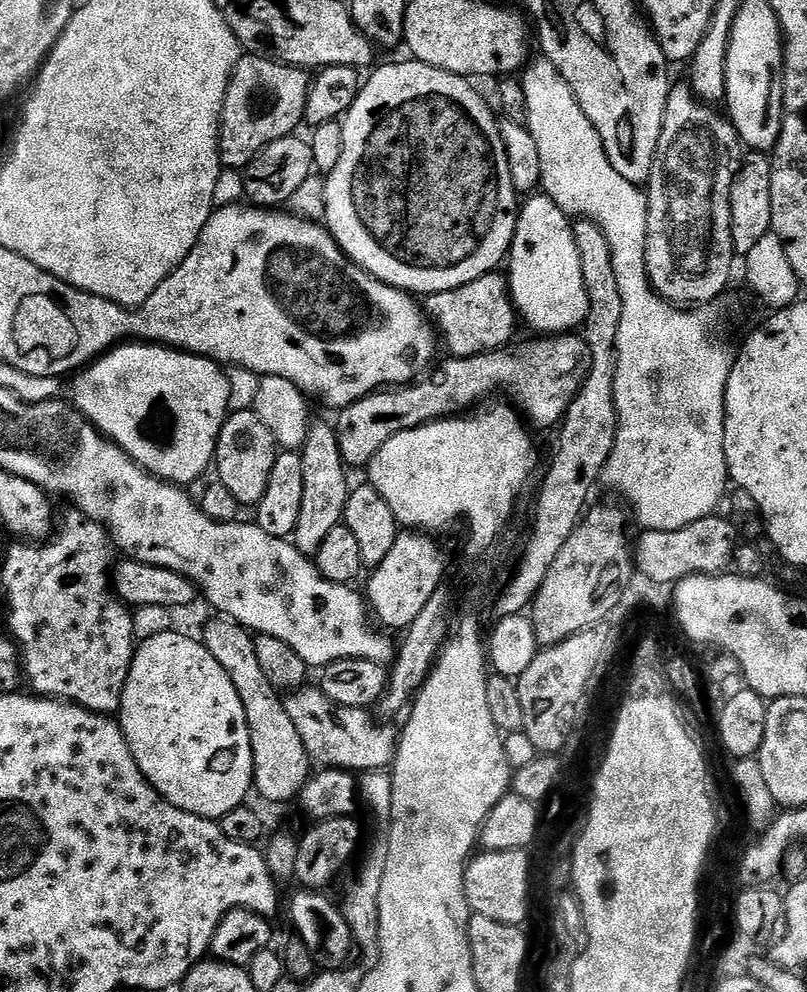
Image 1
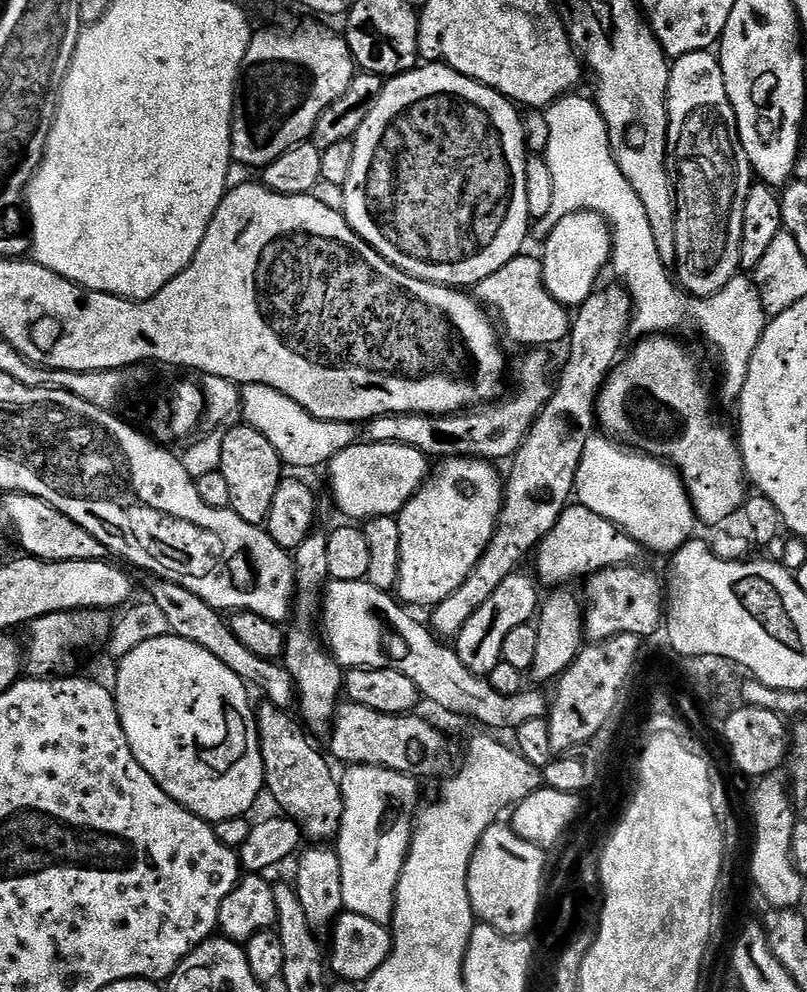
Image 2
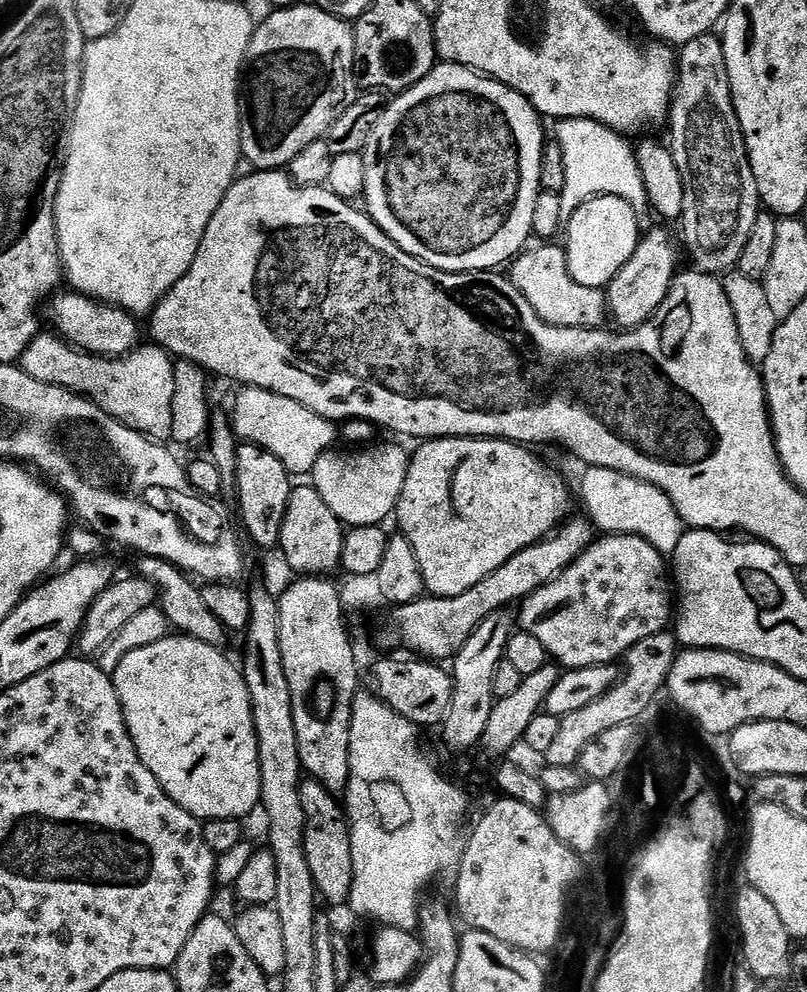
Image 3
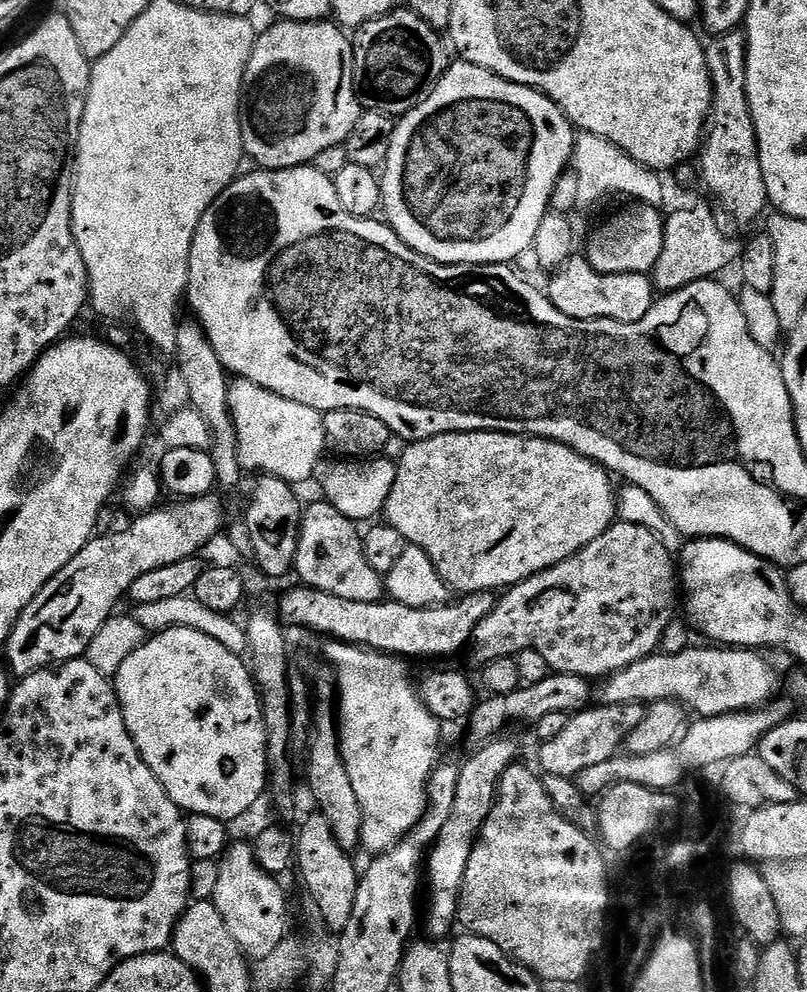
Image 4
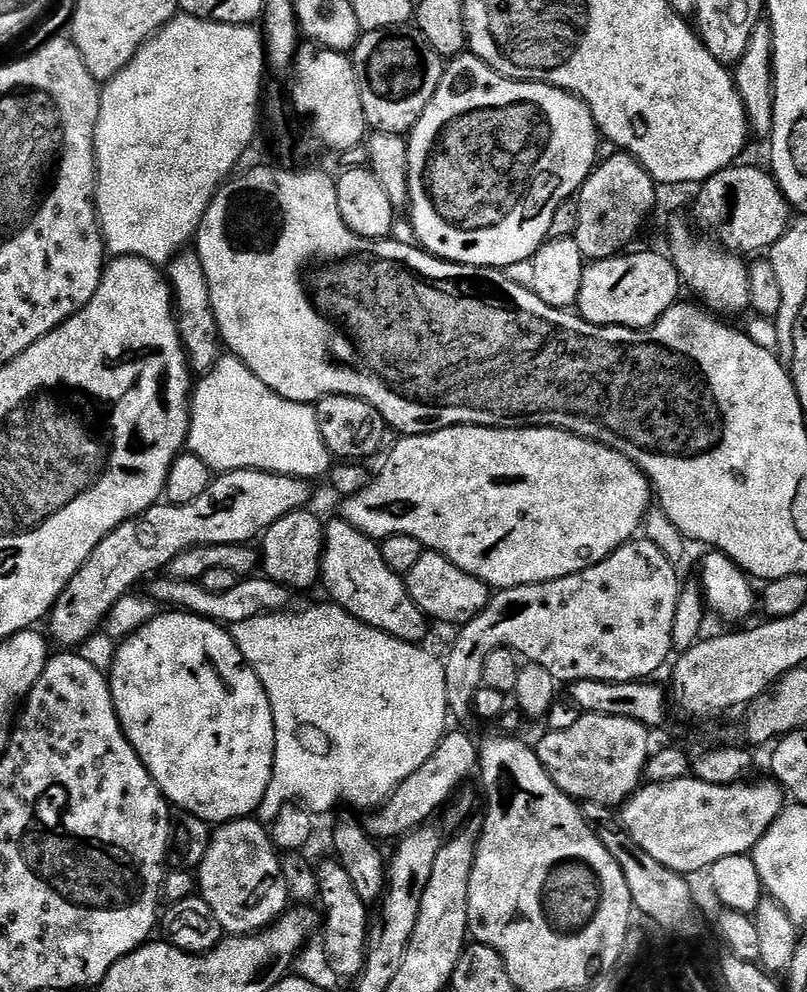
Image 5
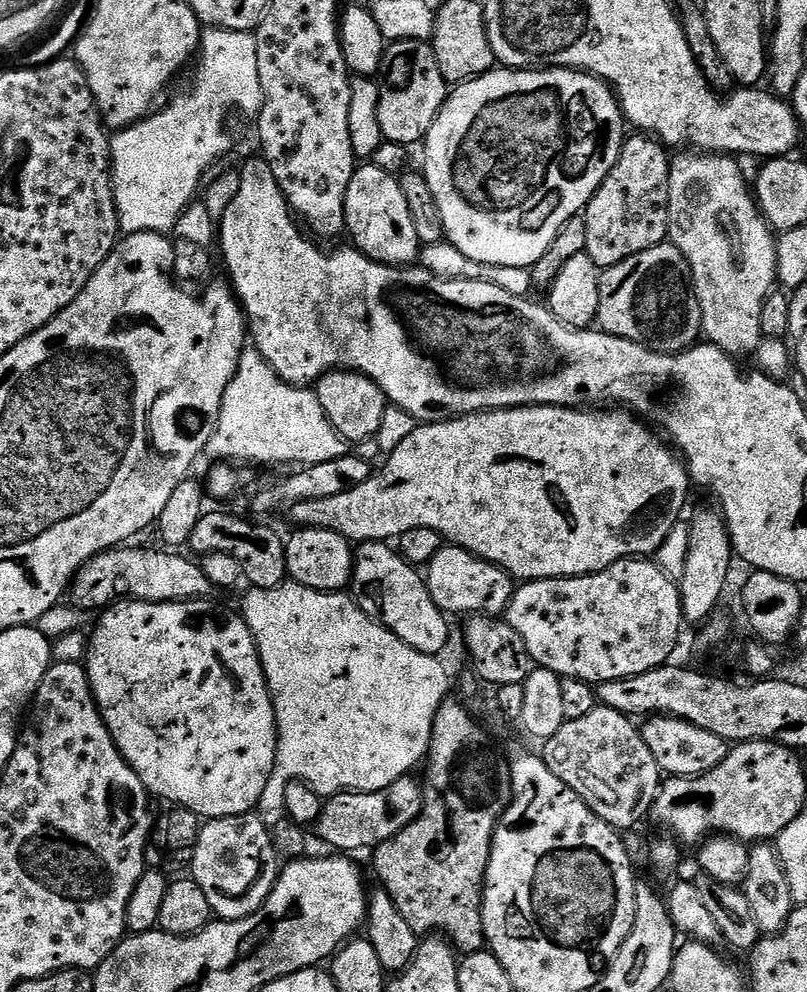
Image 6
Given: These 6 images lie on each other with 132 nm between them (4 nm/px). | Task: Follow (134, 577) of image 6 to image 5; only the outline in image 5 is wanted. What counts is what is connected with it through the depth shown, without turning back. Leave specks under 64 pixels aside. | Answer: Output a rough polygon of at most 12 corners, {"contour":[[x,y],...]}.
{"contour":[[167,574],[146,592],[157,604],[225,626],[287,609],[293,596],[263,574],[226,594]]}

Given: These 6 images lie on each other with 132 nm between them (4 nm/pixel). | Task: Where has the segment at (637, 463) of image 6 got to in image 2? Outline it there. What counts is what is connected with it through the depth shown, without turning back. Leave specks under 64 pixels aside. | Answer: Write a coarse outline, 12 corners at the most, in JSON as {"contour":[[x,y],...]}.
{"contour":[[441,459],[398,513],[405,605],[441,604],[496,533],[497,465]]}

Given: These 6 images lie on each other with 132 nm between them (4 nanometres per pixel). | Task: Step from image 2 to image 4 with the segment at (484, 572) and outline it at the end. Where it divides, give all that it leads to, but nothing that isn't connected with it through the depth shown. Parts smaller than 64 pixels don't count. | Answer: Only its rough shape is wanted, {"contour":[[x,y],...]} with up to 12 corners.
{"contour":[[704,204],[665,219],[650,273],[657,293],[719,277],[739,261]]}

